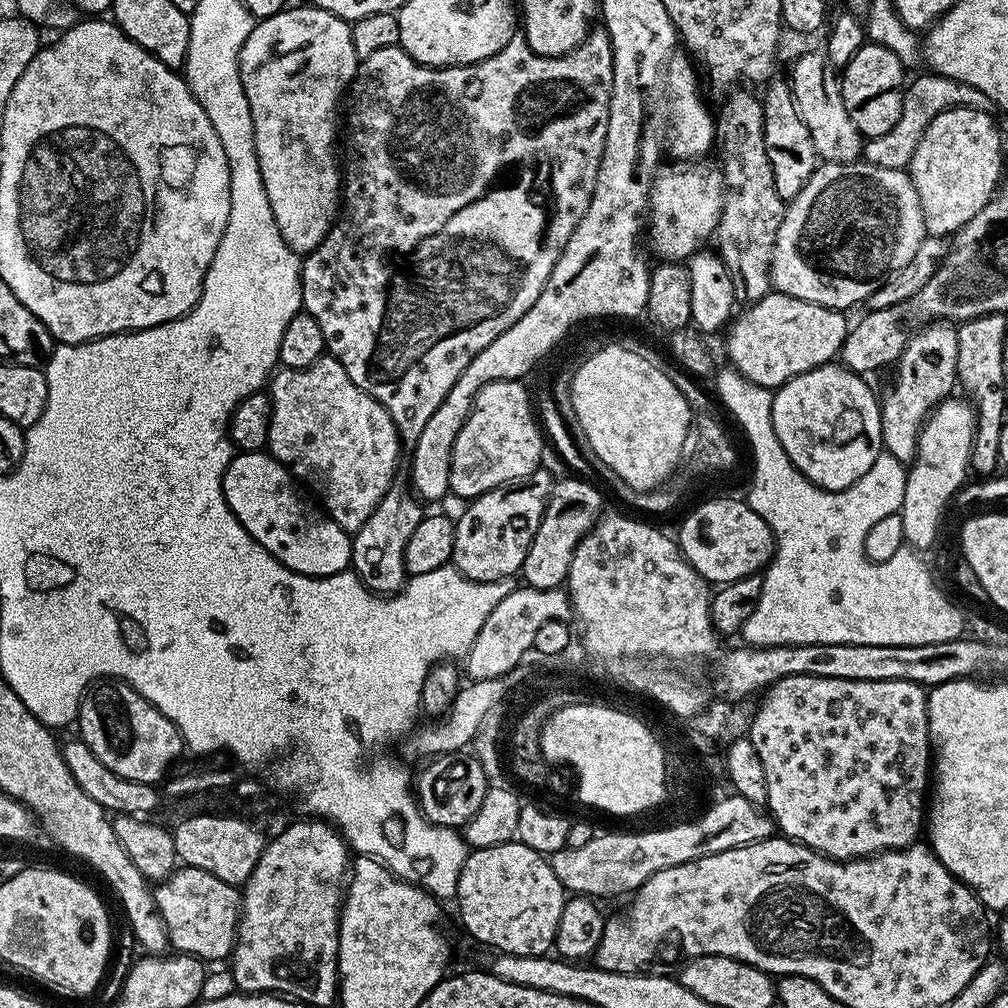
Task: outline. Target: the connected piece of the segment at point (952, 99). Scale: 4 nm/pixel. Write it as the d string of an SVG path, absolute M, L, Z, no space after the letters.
M927 74L920 76L916 81L907 85L904 94L904 109L902 118L894 124L894 130L890 130L881 136L871 137L863 145L862 156L869 164L876 164L880 168L902 168L907 169L914 158L914 150L918 142L922 142L924 132L942 114L951 108L976 108L979 112L991 113L994 105L992 99L982 90L978 90L969 84L963 84L957 80L951 80L948 76L937 76Z

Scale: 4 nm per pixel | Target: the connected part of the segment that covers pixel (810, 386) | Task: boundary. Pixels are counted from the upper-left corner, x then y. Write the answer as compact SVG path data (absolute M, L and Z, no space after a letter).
M829 362L819 365L814 369L810 369L806 373L798 373L796 377L790 378L786 383L775 389L772 397L772 421L774 422L774 434L778 438L778 442L782 442L782 450L785 456L790 458L798 471L801 472L811 482L817 484L819 488L825 488L831 492L841 492L846 490L854 482L858 482L858 478L862 478L862 474L866 474L866 470L870 470L870 466L874 466L874 462L882 455L882 422L880 421L880 400L878 396L872 393L872 388L867 384L865 377L858 372L851 372L849 368L844 367L840 362Z

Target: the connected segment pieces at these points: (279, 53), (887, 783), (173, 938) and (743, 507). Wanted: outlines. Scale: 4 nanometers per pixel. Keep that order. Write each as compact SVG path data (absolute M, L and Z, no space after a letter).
M315 6L309 8L285 7L284 11L274 14L270 18L253 23L252 33L246 38L246 42L240 51L240 77L242 86L246 90L246 98L250 102L250 114L254 118L254 138L256 149L260 159L262 178L266 186L266 194L270 198L272 213L276 219L278 230L284 241L292 247L297 254L313 252L326 238L326 234L338 219L338 209L342 203L342 168L336 164L336 115L340 112L340 99L345 99L346 93L351 89L352 82L356 78L358 61L354 54L354 42L352 41L352 29L349 21L338 18L332 12L327 12Z
M790 676L783 677L763 693L764 701L759 702L752 716L752 724L749 726L746 736L752 741L754 750L758 750L758 758L762 758L762 770L766 770L766 790L768 791L767 811L775 821L775 827L779 835L804 844L816 852L829 856L831 860L858 860L866 856L877 856L880 852L891 852L897 848L907 848L909 844L915 844L921 839L922 829L926 824L926 807L924 808L924 795L930 792L930 741L928 738L928 692L914 681L904 680L880 680L880 681L854 681L846 678L814 677L814 676Z
M180 866L155 885L154 908L168 931L171 947L177 953L195 956L201 962L227 961L236 945L240 897L237 885L222 882L222 878L214 878L214 874L206 874L206 870Z
M728 496L698 505L681 522L678 548L693 572L712 586L728 585L735 580L763 573L774 560L770 526L766 526L766 522L743 499L731 500Z

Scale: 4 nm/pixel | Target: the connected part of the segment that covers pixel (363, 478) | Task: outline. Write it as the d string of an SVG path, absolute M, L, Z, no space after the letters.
M327 354L319 356L309 368L281 367L271 377L271 388L272 415L268 417L267 451L301 485L309 484L316 491L317 498L324 503L323 511L331 520L355 534L394 484L392 475L396 472L402 445L390 414L386 414L370 394L358 390L358 386L350 382L346 370L342 370L342 362Z

